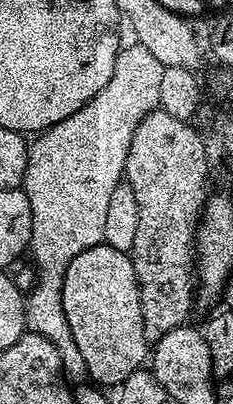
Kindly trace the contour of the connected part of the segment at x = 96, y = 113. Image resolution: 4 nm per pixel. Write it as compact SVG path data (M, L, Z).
M136 43L128 45L117 50L115 71L111 71L107 87L103 87L99 95L79 107L75 115L67 115L67 119L55 123L49 129L42 129L28 146L23 188L31 203L31 239L28 252L33 253L35 280L25 298L25 327L28 332L43 335L51 339L51 343L55 343L66 378L70 382L77 381L76 383L84 382L89 377L89 372L83 354L79 352L79 347L75 347L75 339L67 323L67 311L63 311L63 279L75 255L83 255L83 251L100 245L105 240L103 227L107 227L107 206L111 191L115 191L115 187L122 184L127 151L131 147L135 127L139 127L139 123L152 109L158 108L160 80L165 70L165 65L147 47Z

